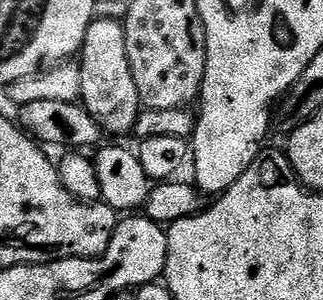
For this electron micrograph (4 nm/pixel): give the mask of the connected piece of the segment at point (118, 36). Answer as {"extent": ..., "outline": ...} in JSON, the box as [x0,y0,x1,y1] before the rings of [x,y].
{"extent":[77,17,141,137],"outline":[[[102,17],[92,21],[89,31],[85,31],[83,48],[77,54],[77,64],[81,71],[79,101],[87,108],[89,115],[93,115],[104,134],[123,137],[134,130],[141,102],[127,58],[127,30],[124,22]]]}

